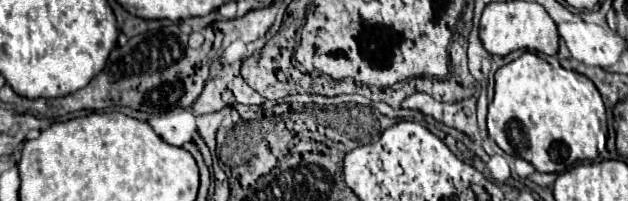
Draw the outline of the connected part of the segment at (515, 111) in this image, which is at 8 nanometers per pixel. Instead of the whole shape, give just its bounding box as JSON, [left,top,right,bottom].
[488,51,606,173]

